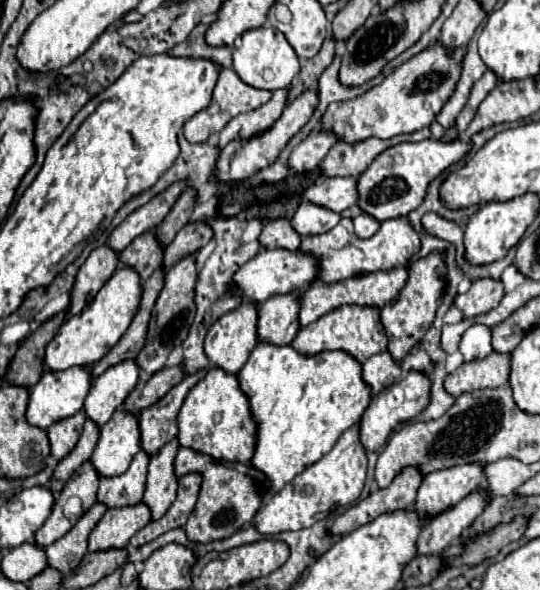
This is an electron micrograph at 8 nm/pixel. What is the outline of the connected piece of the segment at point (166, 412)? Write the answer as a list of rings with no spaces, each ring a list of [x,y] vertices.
[[[198,372],[198,376],[184,376],[184,380],[176,384],[162,400],[158,400],[158,404],[152,404],[150,408],[140,412],[140,446],[148,456],[158,454],[164,444],[176,438],[176,416],[184,402],[184,396],[204,374],[206,372]]]

